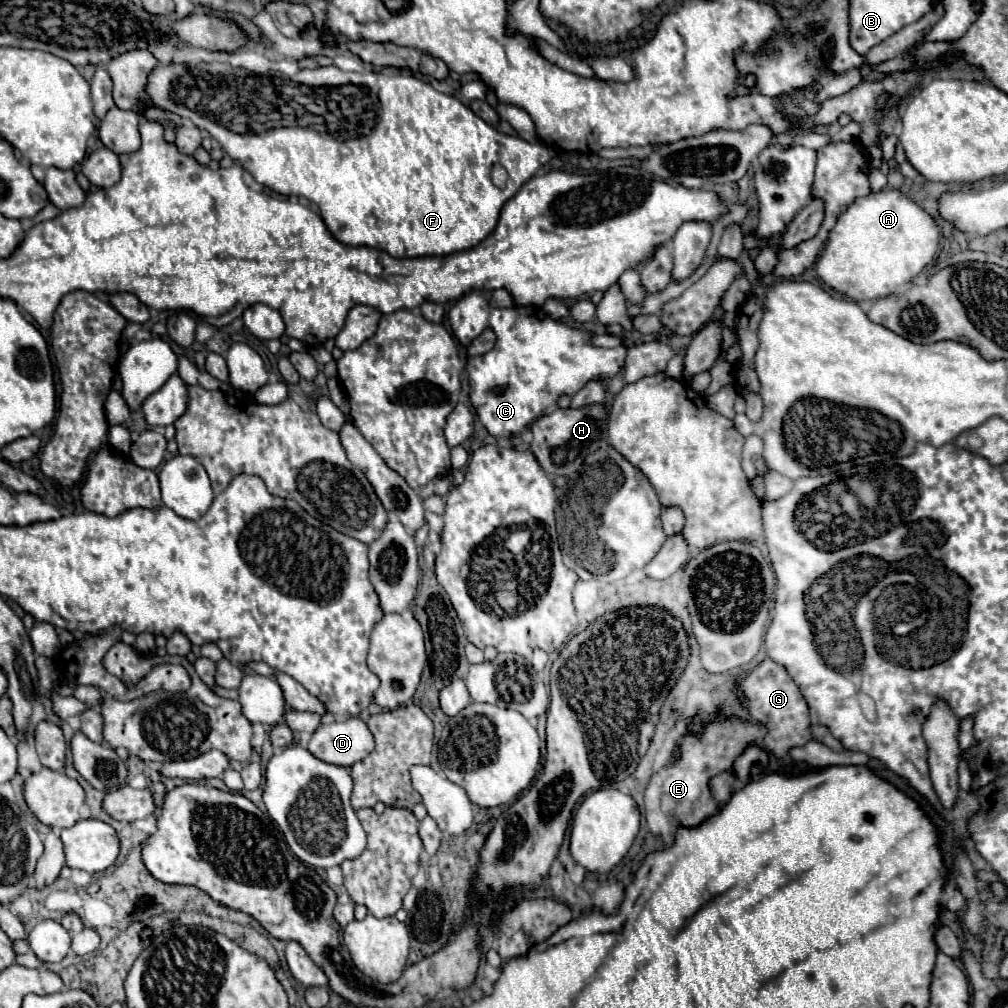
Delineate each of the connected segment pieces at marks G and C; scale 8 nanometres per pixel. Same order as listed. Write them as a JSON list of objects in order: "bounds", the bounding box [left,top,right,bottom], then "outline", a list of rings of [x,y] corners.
[{"bounds":[739,658,813,762],"outline":[[[765,658],[757,668],[751,670],[751,674],[741,682],[739,688],[747,698],[751,718],[755,722],[763,722],[769,728],[765,736],[765,748],[771,754],[779,756],[781,762],[789,762],[789,748],[803,746],[805,742],[813,740],[809,732],[809,706],[805,704],[805,698],[801,696],[801,690],[797,688],[793,678],[789,676],[789,672],[785,672],[781,664],[777,664],[771,658]]]},{"bounds":[449,292,625,438],"outline":[[[471,292],[459,299],[449,312],[449,322],[456,340],[467,347],[473,338],[478,337],[487,326],[493,328],[497,342],[491,352],[483,356],[467,358],[467,374],[469,374],[469,398],[479,416],[479,422],[487,428],[487,432],[495,438],[509,438],[527,428],[535,418],[541,418],[543,412],[555,408],[557,398],[561,394],[575,396],[589,380],[607,382],[615,378],[623,370],[625,362],[625,346],[617,348],[595,348],[589,344],[591,334],[585,330],[569,328],[545,314],[543,308],[537,306],[513,306],[513,308],[493,308],[489,306],[487,294]]]}]

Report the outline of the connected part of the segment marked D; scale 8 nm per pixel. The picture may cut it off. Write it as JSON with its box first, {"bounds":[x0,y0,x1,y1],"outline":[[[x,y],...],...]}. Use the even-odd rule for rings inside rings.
{"bounds":[309,718,373,768],"outline":[[[361,718],[319,724],[311,736],[309,752],[323,762],[349,768],[373,752],[373,734]]]}

